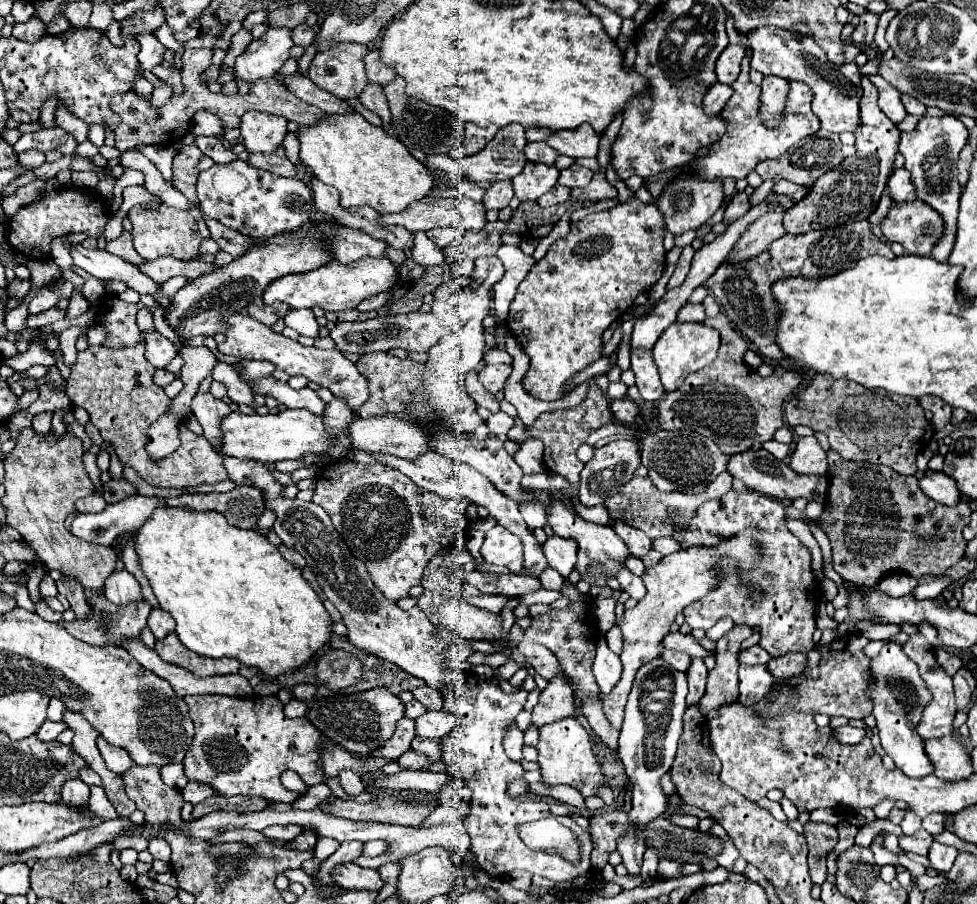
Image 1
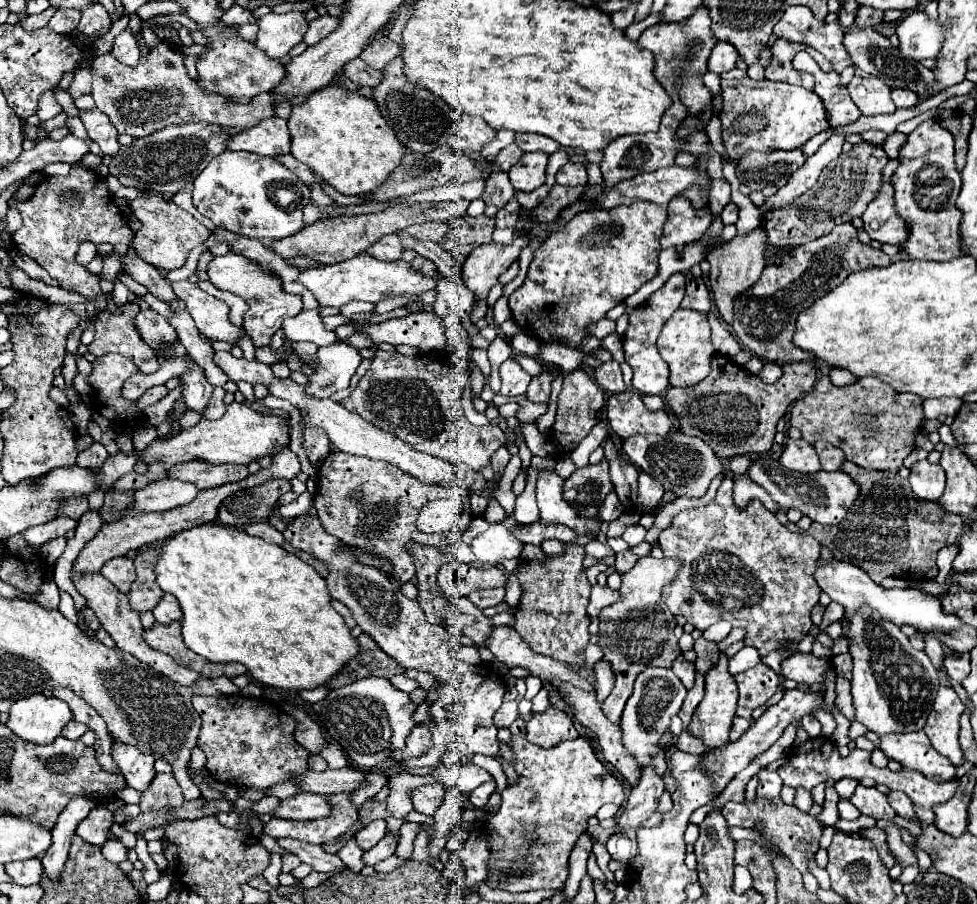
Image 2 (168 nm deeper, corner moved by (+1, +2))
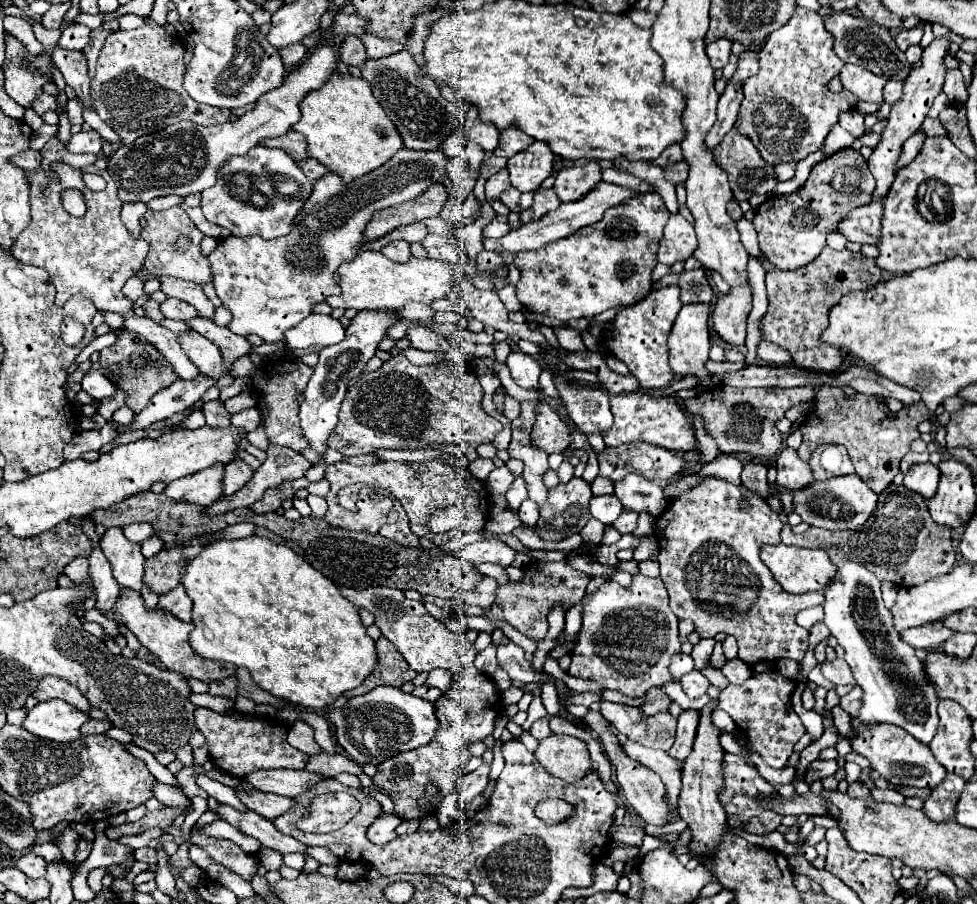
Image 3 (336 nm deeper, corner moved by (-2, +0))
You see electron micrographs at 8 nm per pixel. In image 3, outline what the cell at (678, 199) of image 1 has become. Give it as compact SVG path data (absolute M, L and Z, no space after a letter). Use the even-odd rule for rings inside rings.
M680 214L670 216L664 236L660 240L660 250L656 260L660 264L672 266L676 262L688 260L696 250L696 232L694 226L688 224Z

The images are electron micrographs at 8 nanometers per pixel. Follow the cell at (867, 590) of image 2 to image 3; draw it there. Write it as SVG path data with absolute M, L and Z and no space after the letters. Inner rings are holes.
M776 544L776 546L764 546L760 548L760 558L772 572L774 580L790 594L804 594L812 590L824 590L824 584L832 580L832 562L828 560L828 554L824 550L812 550L812 548L800 548L800 546L786 546L786 544Z

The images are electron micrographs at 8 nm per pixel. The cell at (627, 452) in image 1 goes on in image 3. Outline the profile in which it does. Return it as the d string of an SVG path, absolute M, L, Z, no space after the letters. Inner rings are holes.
M572 478L566 484L558 484L548 492L546 504L540 506L540 518L534 526L536 534L546 542L558 542L578 534L592 518L588 512L590 498L590 484L582 478Z

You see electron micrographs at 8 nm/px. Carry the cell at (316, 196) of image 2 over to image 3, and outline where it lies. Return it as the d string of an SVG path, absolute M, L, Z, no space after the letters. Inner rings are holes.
M400 148L386 164L380 168L352 180L344 182L338 174L328 172L324 174L312 190L310 200L304 204L304 208L296 214L292 220L292 228L288 236L280 236L276 240L264 240L260 236L250 238L236 238L228 236L218 242L218 246L208 254L208 260L212 264L214 272L214 288L222 304L232 312L232 320L228 328L238 336L256 334L264 342L280 342L284 340L284 332L288 328L294 328L300 320L312 314L312 308L320 302L324 302L328 296L340 292L338 284L338 266L342 262L348 262L356 258L356 254L362 252L362 234L366 224L370 222L372 214L376 210L414 200L418 194L422 194L430 184L444 182L446 178L446 164L448 158L442 150L432 152L416 152L408 148Z

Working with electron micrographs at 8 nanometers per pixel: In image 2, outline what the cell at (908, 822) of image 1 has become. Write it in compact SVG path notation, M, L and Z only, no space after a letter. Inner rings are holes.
M889 792L889 804L893 806L893 810L905 818L905 820L913 820L915 818L915 810L913 810L913 802L903 794L903 792Z

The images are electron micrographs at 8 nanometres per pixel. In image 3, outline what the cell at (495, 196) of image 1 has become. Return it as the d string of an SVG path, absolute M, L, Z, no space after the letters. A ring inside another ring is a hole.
M504 168L486 180L486 198L492 200L492 198L500 196L500 192L508 190L508 186L510 186L510 176L508 176L508 170Z

